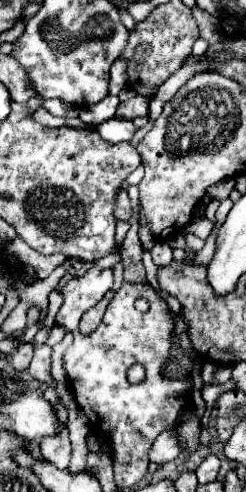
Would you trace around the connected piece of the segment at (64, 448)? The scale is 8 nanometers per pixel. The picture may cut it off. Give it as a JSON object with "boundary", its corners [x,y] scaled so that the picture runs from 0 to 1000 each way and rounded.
{"boundary":[[[236,856],[236,880],[179,888],[163,896],[163,917],[179,933],[228,941],[228,949],[268,953],[285,941],[285,892],[276,892],[276,872],[260,860]]]}

